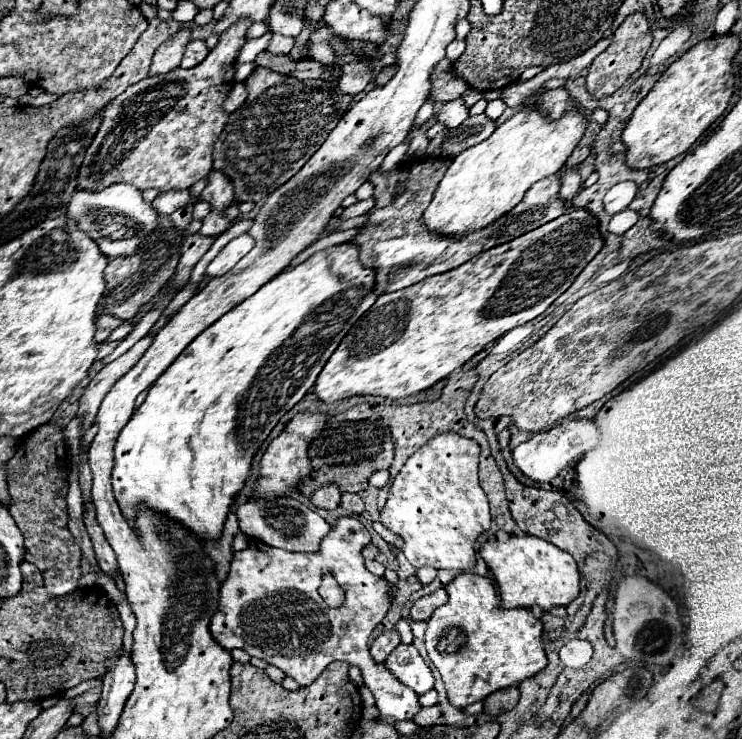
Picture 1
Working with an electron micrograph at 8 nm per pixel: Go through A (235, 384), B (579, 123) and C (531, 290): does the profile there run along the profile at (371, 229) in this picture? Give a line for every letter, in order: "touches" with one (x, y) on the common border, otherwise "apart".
A: touches (366, 266)
B: touches (481, 227)
C: touches (476, 254)

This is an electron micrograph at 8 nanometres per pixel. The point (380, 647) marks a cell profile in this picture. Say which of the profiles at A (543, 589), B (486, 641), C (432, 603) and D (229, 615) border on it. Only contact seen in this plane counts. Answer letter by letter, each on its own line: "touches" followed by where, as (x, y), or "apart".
A: apart
B: apart
C: apart
D: touches (373, 657)

